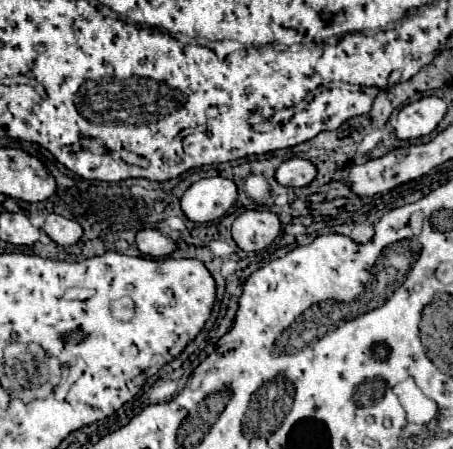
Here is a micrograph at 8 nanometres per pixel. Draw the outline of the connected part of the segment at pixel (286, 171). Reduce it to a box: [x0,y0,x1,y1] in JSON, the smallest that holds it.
[276,158,316,186]

